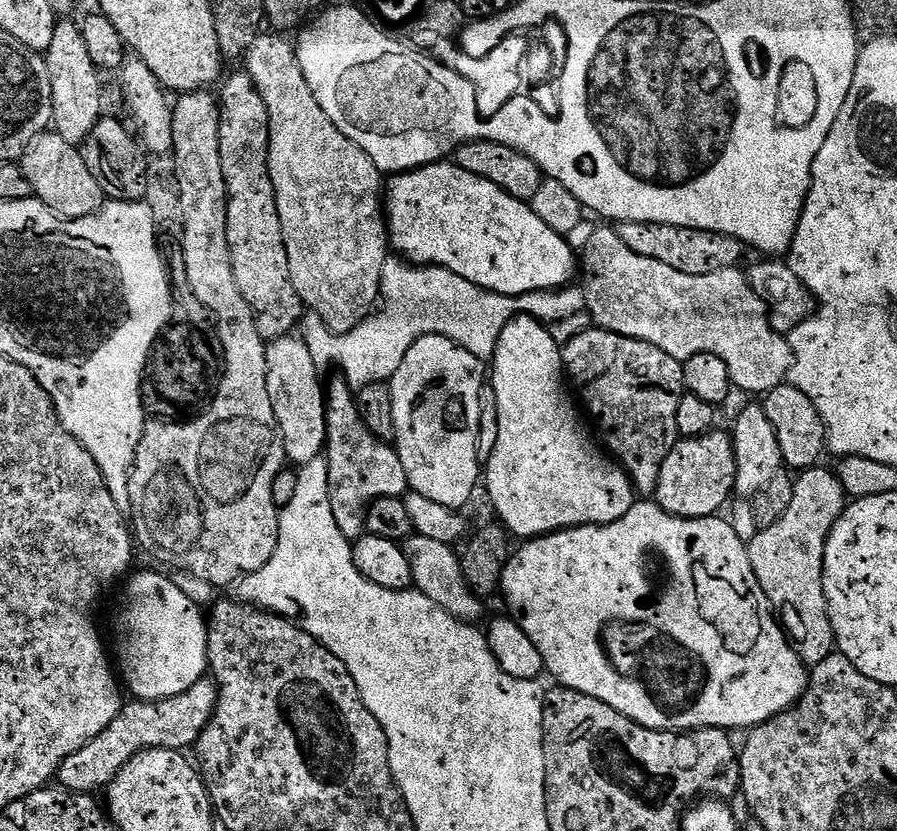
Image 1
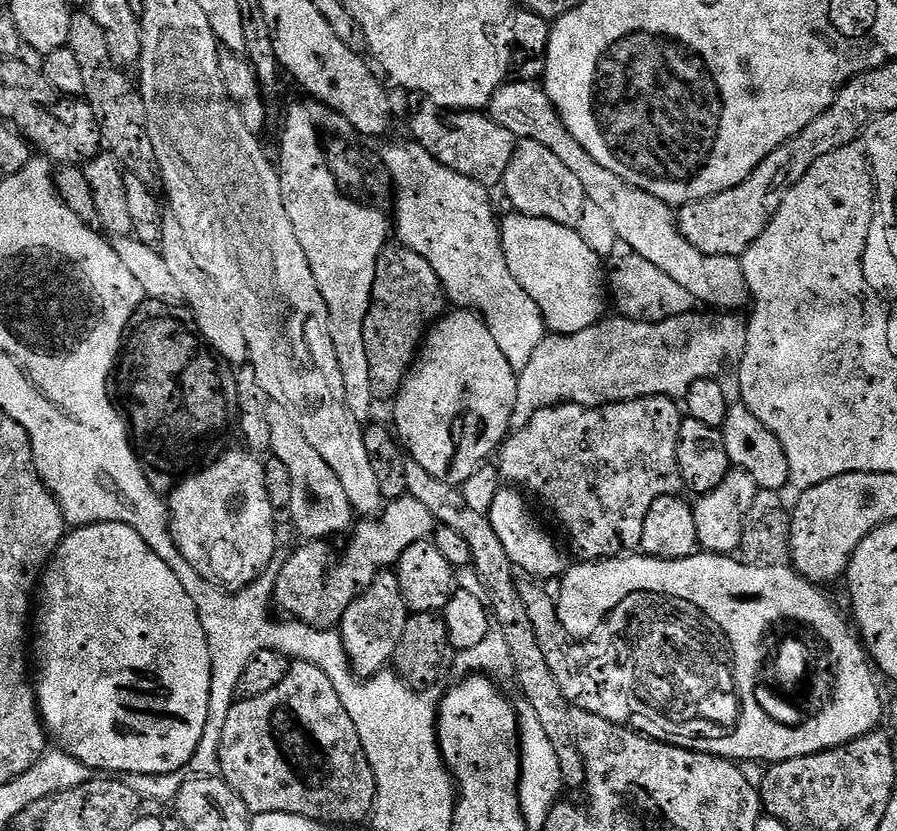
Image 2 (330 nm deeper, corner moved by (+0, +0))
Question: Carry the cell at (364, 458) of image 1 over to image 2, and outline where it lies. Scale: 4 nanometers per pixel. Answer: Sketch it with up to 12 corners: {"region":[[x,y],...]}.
{"region":[[392,570],[350,602],[338,631],[352,670],[385,671],[409,615]]}

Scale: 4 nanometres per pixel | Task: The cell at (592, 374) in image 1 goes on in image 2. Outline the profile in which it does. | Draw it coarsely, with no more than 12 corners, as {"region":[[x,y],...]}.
{"region":[[671,396],[543,408],[501,481],[579,559],[632,554],[684,488]]}

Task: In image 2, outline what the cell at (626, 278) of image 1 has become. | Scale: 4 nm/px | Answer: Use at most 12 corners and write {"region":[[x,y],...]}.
{"region":[[619,242],[606,288],[630,320],[665,320],[698,304],[690,290]]}

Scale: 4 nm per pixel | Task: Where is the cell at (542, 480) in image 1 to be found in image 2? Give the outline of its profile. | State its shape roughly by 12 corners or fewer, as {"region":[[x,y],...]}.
{"region":[[502,486],[486,514],[513,568],[563,577],[564,552],[521,489]]}

